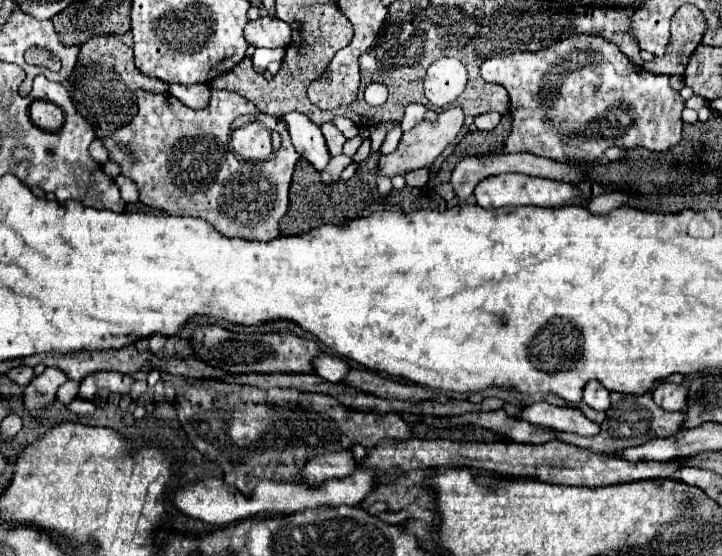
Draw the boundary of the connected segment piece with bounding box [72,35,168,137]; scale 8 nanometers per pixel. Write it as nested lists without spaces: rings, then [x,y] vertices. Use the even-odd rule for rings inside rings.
[[[114,35],[94,37],[82,45],[78,57],[78,69],[72,85],[72,99],[76,103],[78,113],[94,125],[96,137],[106,137],[114,133],[118,127],[132,121],[136,113],[136,95],[134,95],[136,89],[166,93],[168,83],[146,77],[142,71],[138,71],[134,65],[132,47],[124,45],[120,37]]]

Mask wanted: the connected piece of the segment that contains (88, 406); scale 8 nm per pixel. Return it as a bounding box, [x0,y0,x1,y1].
[68,397,96,415]

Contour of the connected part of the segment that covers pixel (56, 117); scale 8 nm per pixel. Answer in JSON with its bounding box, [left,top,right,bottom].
[32,101,60,131]

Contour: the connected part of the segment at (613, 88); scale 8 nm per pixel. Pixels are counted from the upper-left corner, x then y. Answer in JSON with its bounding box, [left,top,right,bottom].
[480,35,686,163]

